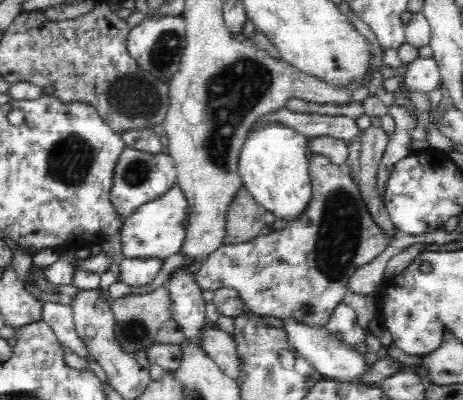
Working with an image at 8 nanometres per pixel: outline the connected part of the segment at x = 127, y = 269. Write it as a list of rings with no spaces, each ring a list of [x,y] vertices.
[[[120,259],[116,275],[117,282],[133,288],[150,285],[159,273],[162,262],[159,259]]]

